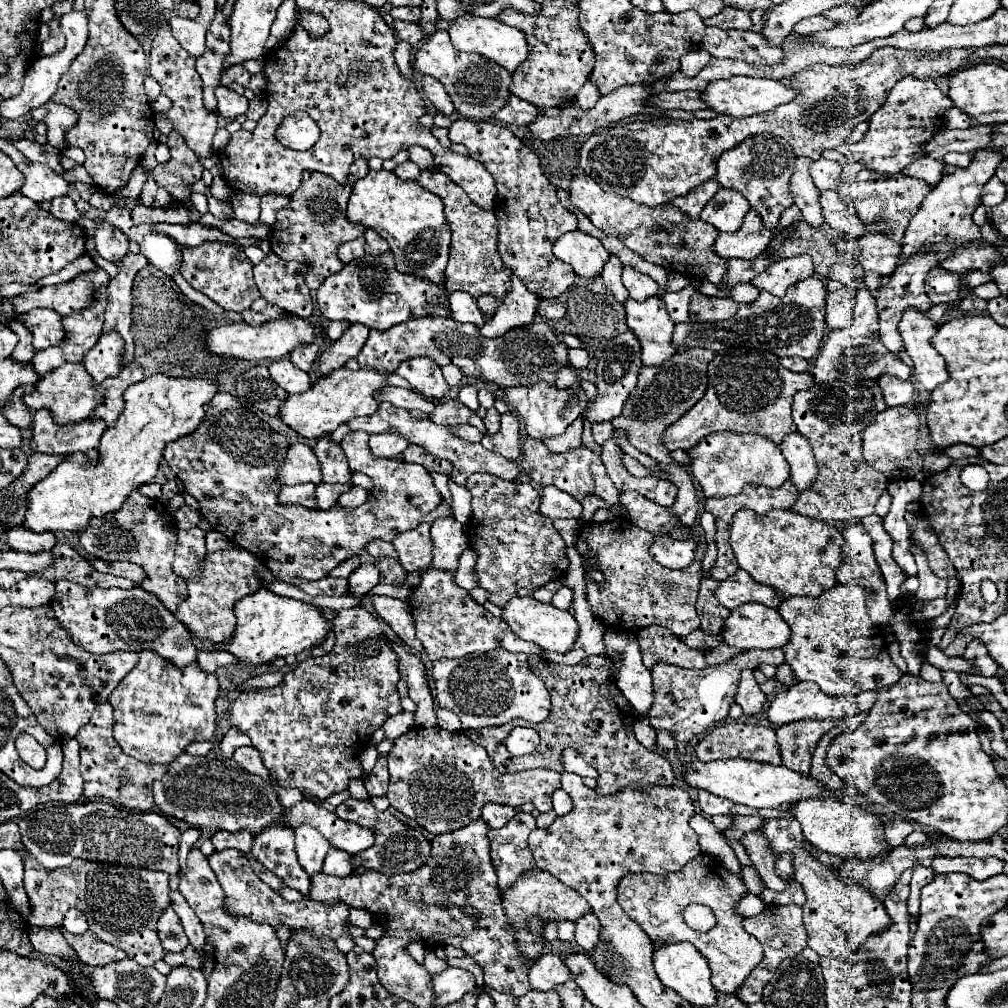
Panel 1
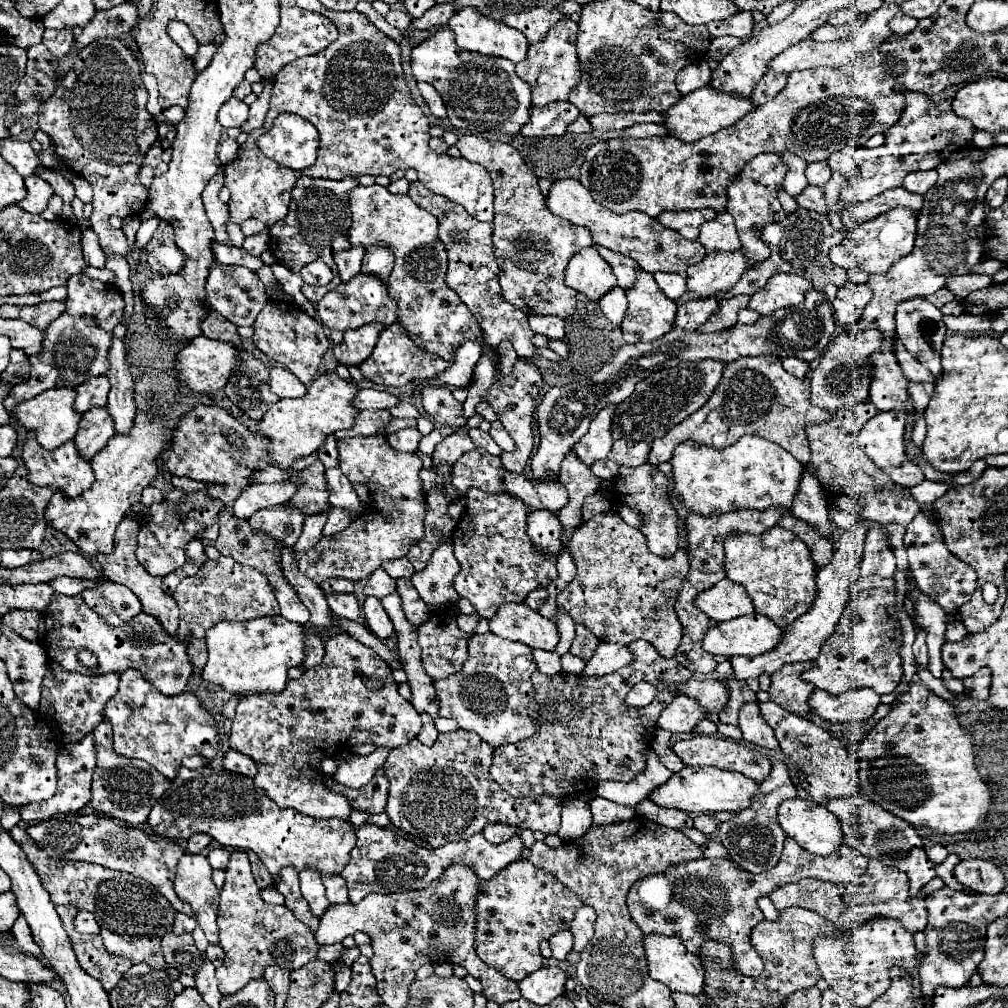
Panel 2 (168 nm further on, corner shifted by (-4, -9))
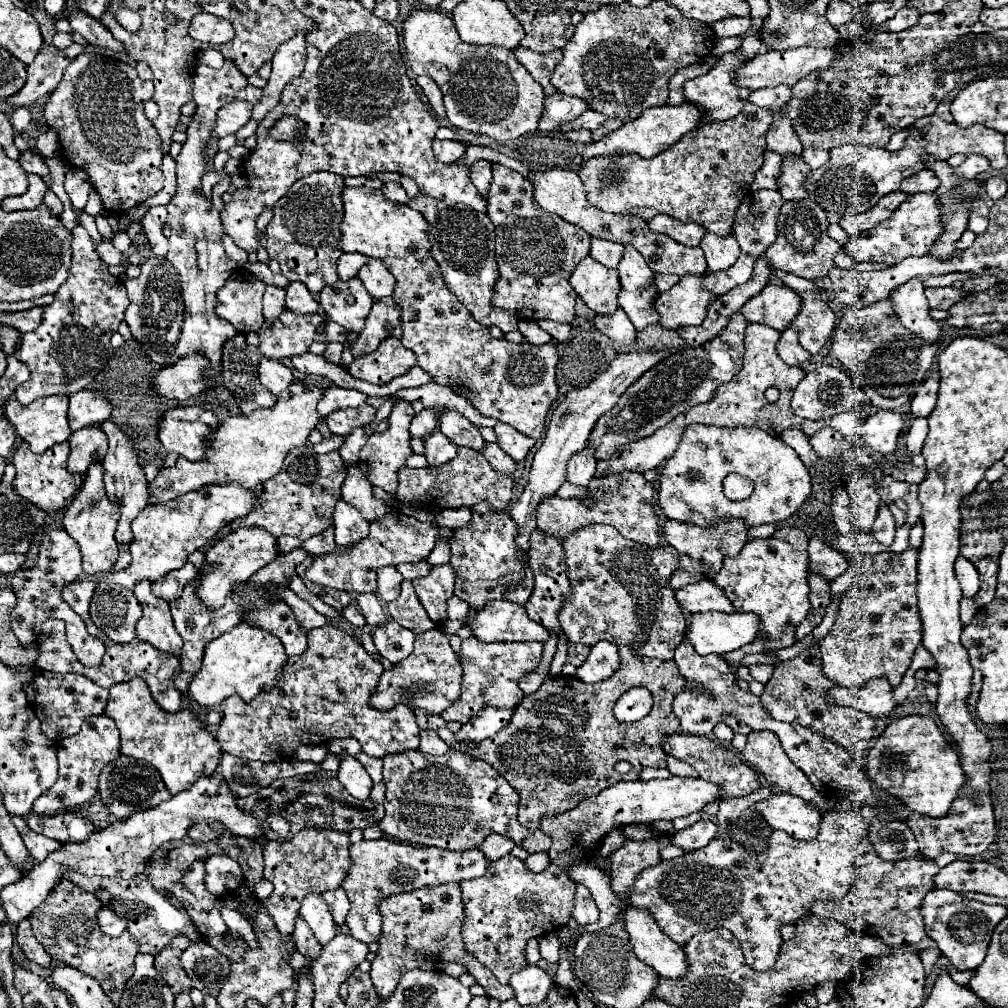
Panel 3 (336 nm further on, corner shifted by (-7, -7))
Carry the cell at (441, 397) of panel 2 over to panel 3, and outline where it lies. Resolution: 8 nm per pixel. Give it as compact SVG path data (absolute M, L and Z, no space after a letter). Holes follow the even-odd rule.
M450 410L444 412L444 416L440 418L440 432L456 446L472 448L478 452L482 452L482 448L486 446L480 430L472 426L470 420L460 416L458 412L450 412Z

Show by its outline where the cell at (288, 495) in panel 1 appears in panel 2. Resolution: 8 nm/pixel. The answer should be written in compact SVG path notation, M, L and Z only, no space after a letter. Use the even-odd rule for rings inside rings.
M279 504L259 510L255 516L251 516L249 522L251 526L263 528L267 534L273 534L273 538L283 542L285 546L293 546L301 536L305 514L295 506Z

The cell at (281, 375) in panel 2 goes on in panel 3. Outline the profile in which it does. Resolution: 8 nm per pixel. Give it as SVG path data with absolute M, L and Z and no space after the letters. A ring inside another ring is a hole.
M272 358L258 360L258 380L272 394L280 394L284 388L288 388L294 382L292 370L280 360L272 360Z

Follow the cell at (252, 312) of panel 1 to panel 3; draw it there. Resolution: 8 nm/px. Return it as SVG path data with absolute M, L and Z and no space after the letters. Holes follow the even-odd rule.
M284 310L272 328L264 324L258 332L258 352L266 358L276 358L282 362L286 362L290 356L304 354L308 352L308 346L312 344L314 334L322 322L324 318L320 314L296 316L294 312Z

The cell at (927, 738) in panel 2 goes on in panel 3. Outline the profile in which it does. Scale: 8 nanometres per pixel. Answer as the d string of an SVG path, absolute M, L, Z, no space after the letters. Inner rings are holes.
M906 716L892 720L870 750L866 772L878 790L900 796L908 808L932 818L948 814L956 792L960 792L964 784L956 750L930 716Z

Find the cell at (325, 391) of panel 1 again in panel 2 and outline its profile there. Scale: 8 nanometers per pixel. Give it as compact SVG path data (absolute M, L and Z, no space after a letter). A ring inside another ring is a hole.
M325 372L309 384L303 398L283 398L273 404L269 414L265 414L265 418L259 422L259 428L271 440L271 464L287 468L293 460L317 452L327 436L335 434L337 430L351 428L359 414L359 408L353 404L357 394L357 384L341 380L337 372Z

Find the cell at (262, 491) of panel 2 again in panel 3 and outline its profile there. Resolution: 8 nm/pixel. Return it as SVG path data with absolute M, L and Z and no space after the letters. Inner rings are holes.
M218 484L182 494L176 500L170 500L168 504L146 506L132 522L132 562L128 570L114 572L114 584L122 584L134 590L140 580L156 582L170 570L182 568L186 564L188 554L214 540L214 536L236 518L252 512L256 496L258 492L244 492L244 488L236 488L236 484Z

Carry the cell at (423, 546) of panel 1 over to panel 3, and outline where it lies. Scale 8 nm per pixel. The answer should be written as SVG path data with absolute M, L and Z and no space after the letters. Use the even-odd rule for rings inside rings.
M402 582L402 592L394 602L388 602L388 614L392 620L396 620L400 626L412 630L414 634L420 634L424 630L434 628L436 624L430 620L430 616L424 612L424 608L416 600L416 592L412 588L412 582Z

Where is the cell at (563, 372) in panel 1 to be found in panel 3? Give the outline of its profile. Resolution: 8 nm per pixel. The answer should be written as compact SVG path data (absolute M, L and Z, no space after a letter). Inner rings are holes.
M424 194L408 200L408 206L418 210L428 220L428 240L432 244L430 256L440 264L446 286L466 306L472 318L482 326L498 326L502 332L516 330L516 318L510 312L500 312L500 308L492 308L490 304L498 266L494 260L494 226L488 216L484 212L474 212L462 204L448 206Z

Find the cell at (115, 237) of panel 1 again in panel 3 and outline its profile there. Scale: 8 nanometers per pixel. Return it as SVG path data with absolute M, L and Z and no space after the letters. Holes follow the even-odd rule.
M80 54L64 70L60 84L44 106L46 124L54 126L60 138L60 158L90 176L90 182L100 194L106 210L126 212L164 188L164 174L160 170L164 152L160 148L160 136L156 136L152 122L142 110L144 102L152 98L152 92L154 84L140 80L132 66L96 54Z

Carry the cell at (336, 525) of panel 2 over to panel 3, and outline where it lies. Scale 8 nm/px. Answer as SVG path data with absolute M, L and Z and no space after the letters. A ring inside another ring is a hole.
M328 528L322 534L308 538L304 542L304 550L308 550L308 554L314 558L330 554L334 550L334 528Z

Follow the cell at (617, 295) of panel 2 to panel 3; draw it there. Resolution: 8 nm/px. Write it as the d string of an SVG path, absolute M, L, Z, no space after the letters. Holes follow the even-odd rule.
M618 308L612 316L596 316L594 326L612 342L618 344L632 344L632 340L636 338L636 330L630 318L622 312L622 308Z

